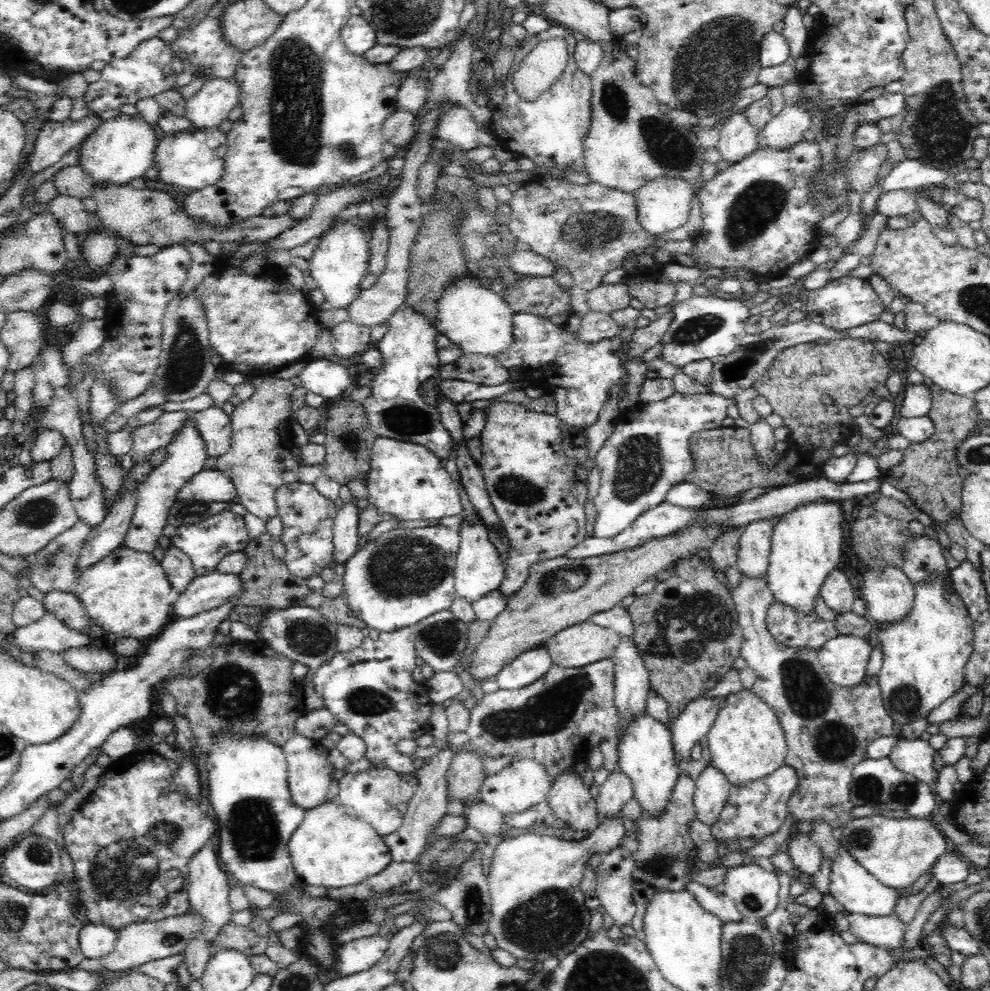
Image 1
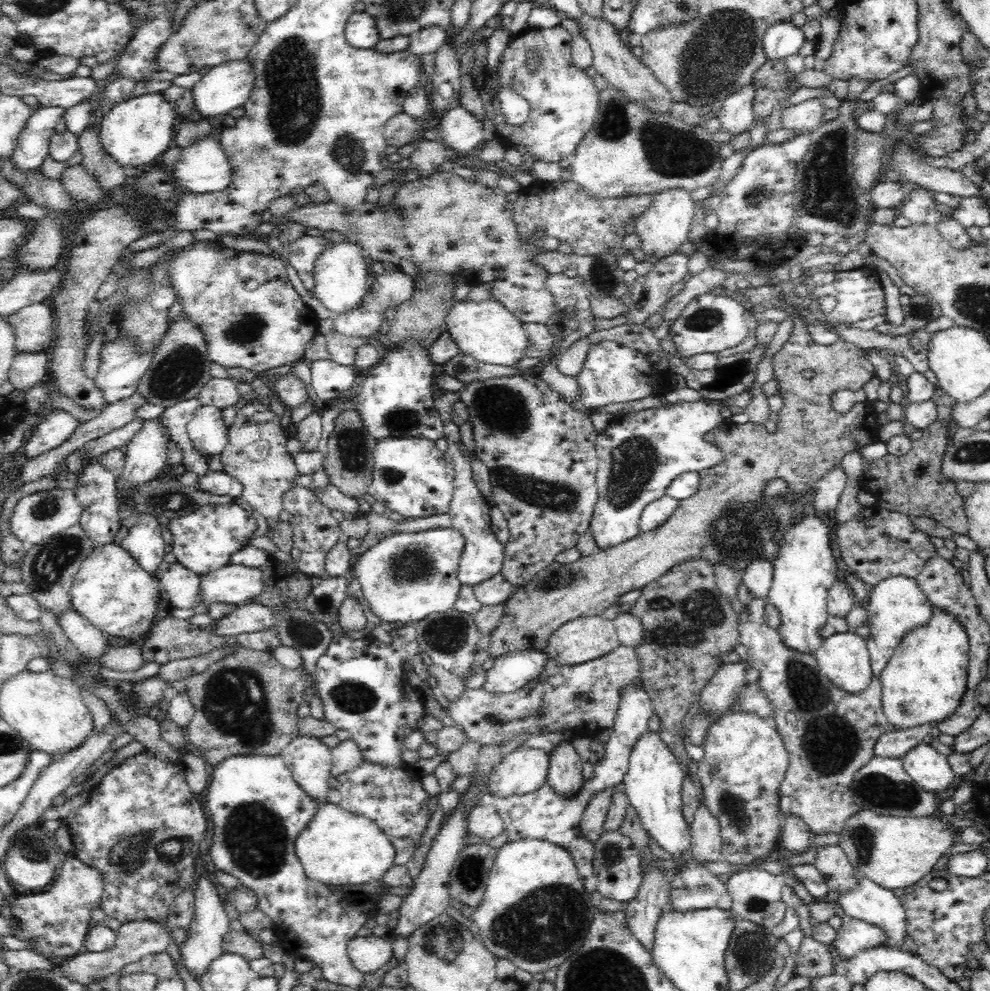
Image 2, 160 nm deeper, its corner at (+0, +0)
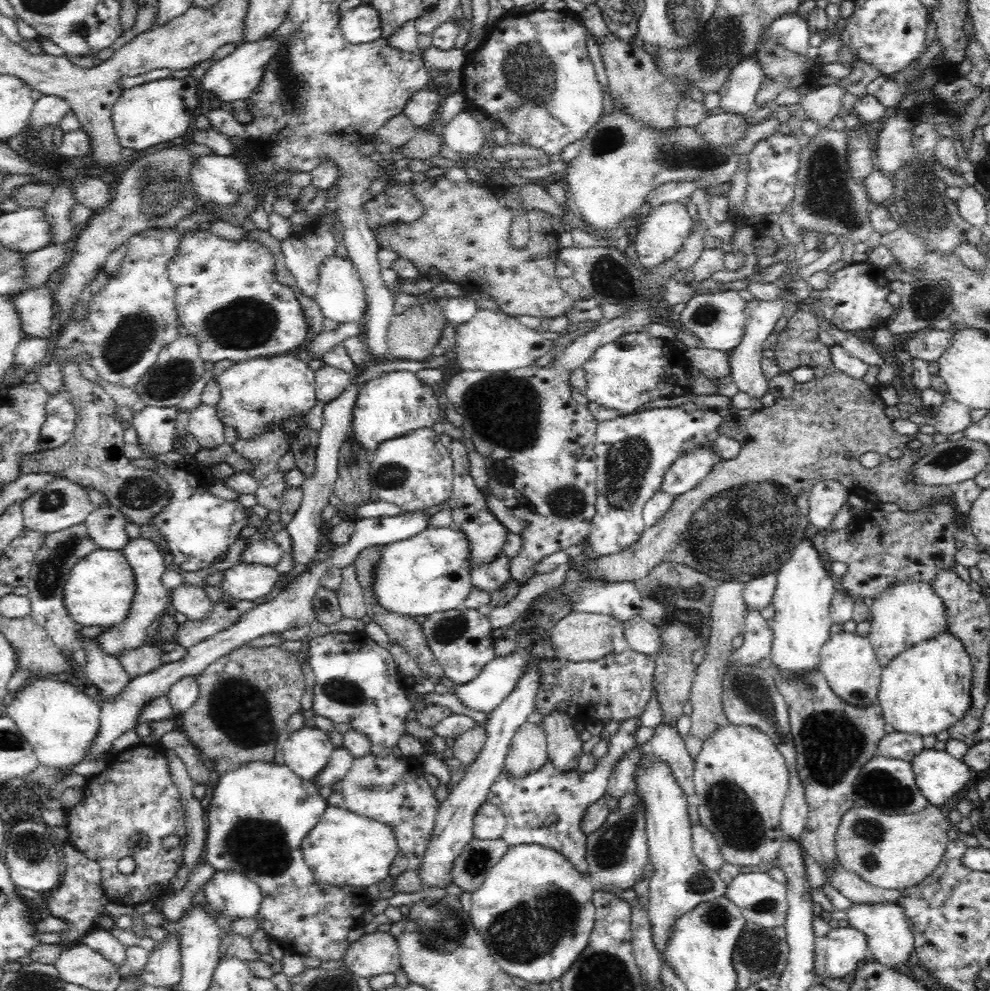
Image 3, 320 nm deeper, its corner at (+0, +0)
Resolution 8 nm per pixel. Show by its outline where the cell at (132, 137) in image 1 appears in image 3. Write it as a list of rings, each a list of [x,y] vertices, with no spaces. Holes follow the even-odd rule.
[[[188,75],[183,78],[163,78],[124,89],[112,110],[114,132],[121,148],[142,152],[189,132],[194,108],[199,103],[198,85],[199,81]]]

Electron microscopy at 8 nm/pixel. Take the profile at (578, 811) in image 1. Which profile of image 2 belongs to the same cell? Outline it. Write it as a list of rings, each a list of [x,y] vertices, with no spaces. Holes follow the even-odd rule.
[[[571,737],[560,741],[550,755],[547,782],[560,795],[575,795],[583,785],[583,767],[580,755],[571,743]]]

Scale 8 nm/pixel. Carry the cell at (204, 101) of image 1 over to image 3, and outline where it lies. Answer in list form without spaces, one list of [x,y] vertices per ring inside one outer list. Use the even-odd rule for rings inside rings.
[[[263,37],[254,42],[242,43],[232,53],[212,63],[199,82],[204,85],[208,92],[212,92],[218,100],[230,103],[235,100],[246,101],[260,84],[266,66],[274,58],[274,54],[278,52],[278,48],[280,48],[280,43],[274,41],[272,37]]]

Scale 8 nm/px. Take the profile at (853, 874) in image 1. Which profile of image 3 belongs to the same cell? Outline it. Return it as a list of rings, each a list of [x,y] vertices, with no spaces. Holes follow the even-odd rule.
[[[866,902],[853,904],[846,911],[849,925],[864,933],[868,948],[874,954],[874,960],[888,968],[902,970],[904,964],[910,960],[910,954],[915,949],[914,935],[910,930],[905,911],[894,902],[881,902],[880,905],[870,905]]]

